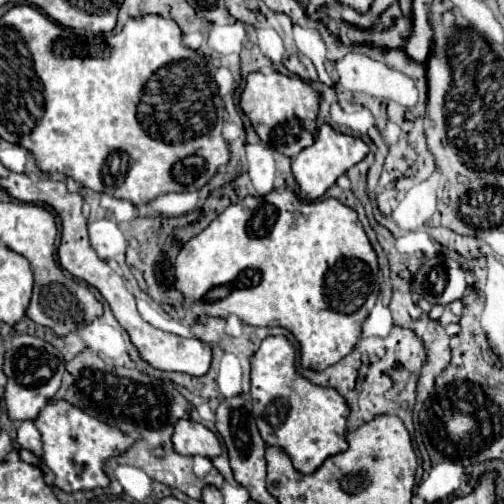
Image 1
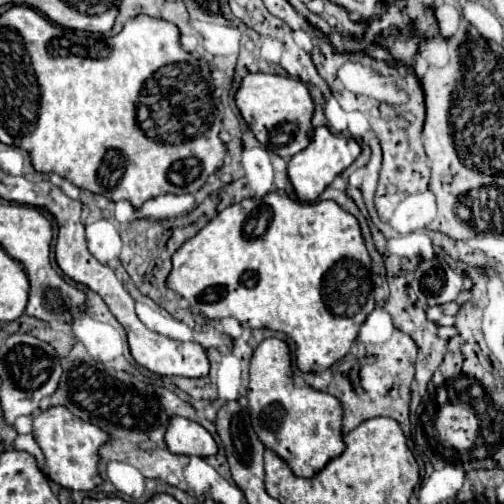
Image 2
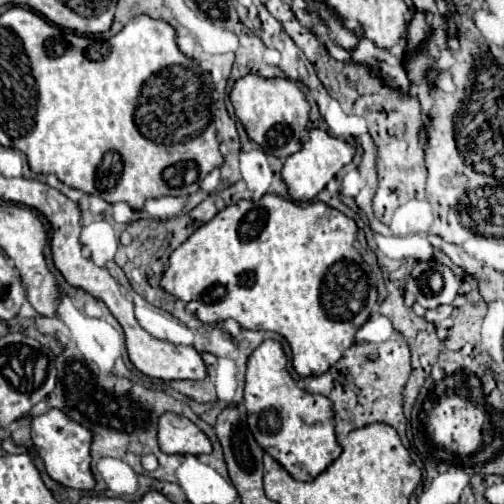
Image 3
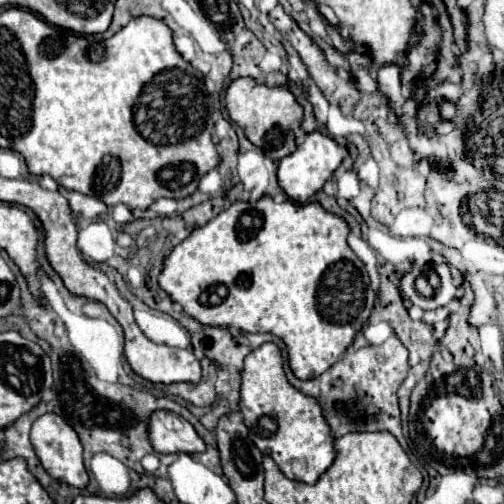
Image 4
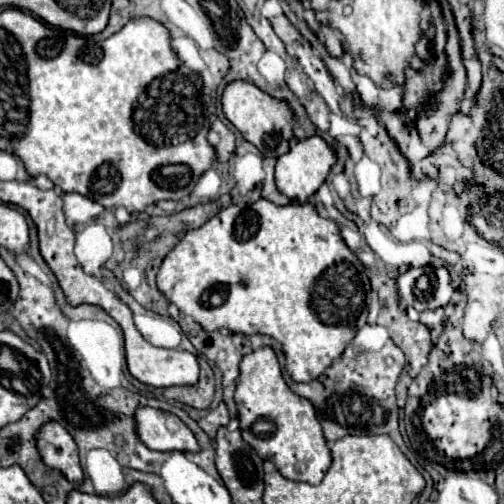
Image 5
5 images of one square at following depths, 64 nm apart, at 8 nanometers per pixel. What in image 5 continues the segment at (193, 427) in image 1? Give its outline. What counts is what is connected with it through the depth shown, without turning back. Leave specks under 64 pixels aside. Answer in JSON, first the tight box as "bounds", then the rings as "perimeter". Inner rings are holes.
{"bounds":[136,408,200,452],"perimeter":[[[140,408],[136,412],[138,438],[158,452],[198,452],[200,444],[192,430],[176,416],[156,408]]]}

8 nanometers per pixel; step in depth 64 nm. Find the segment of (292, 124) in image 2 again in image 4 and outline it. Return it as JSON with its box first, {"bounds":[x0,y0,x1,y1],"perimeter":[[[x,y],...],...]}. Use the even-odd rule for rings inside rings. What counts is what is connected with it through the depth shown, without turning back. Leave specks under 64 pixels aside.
{"bounds":[226,78,304,160],"perimeter":[[[238,78],[230,84],[228,92],[226,92],[226,108],[230,112],[230,118],[246,132],[246,138],[264,150],[266,156],[274,158],[274,160],[282,160],[284,156],[292,154],[296,150],[296,134],[294,130],[300,130],[300,124],[304,120],[304,110],[302,106],[298,104],[296,96],[286,88],[286,86],[266,86],[266,84],[260,84],[252,78]]]}

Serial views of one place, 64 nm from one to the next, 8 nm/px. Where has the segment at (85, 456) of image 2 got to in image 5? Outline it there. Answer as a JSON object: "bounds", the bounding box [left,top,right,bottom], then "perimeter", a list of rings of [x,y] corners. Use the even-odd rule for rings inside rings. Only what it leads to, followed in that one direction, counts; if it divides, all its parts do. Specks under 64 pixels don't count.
{"bounds":[36,420,84,486],"perimeter":[[[50,420],[38,428],[36,448],[48,468],[58,470],[66,480],[78,486],[84,482],[76,440],[72,440],[72,434],[60,422]]]}

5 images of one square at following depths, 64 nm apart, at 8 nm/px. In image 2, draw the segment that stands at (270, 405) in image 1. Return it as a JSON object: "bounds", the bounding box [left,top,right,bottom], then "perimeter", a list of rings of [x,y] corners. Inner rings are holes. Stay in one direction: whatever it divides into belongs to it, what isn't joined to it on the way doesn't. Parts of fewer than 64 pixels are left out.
{"bounds":[248,338,346,476],"perimeter":[[[266,338],[252,356],[248,404],[258,438],[266,448],[274,450],[296,476],[314,476],[346,448],[342,440],[344,408],[340,408],[340,400],[328,392],[294,384],[290,348],[280,338]]]}

